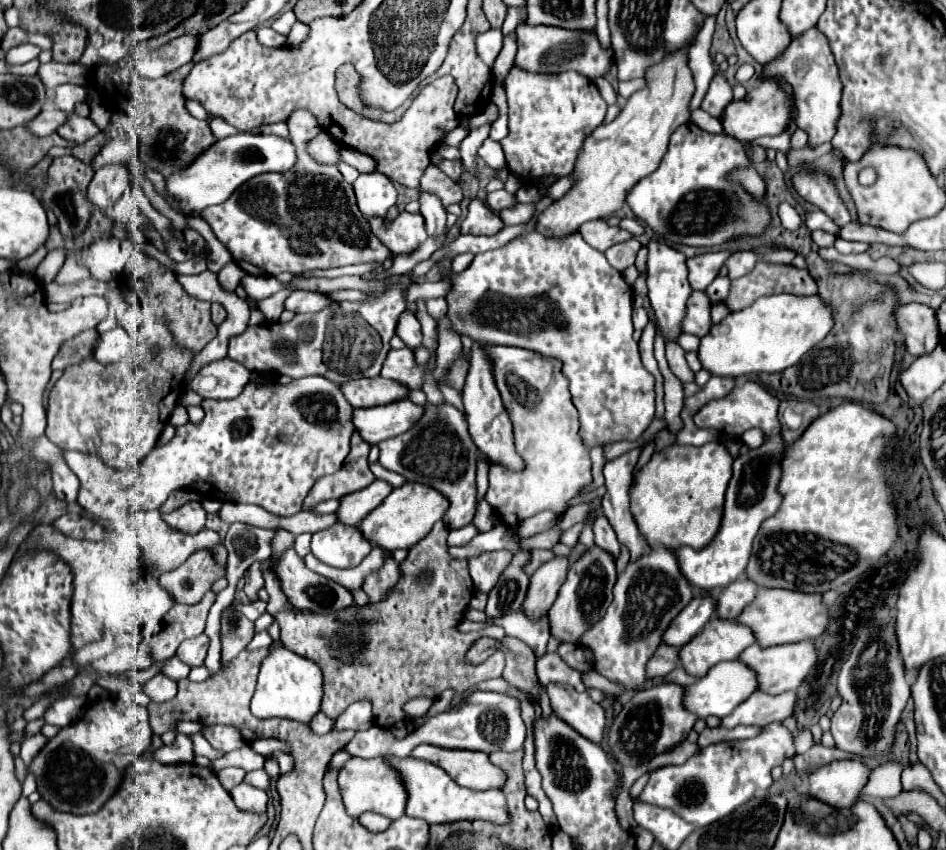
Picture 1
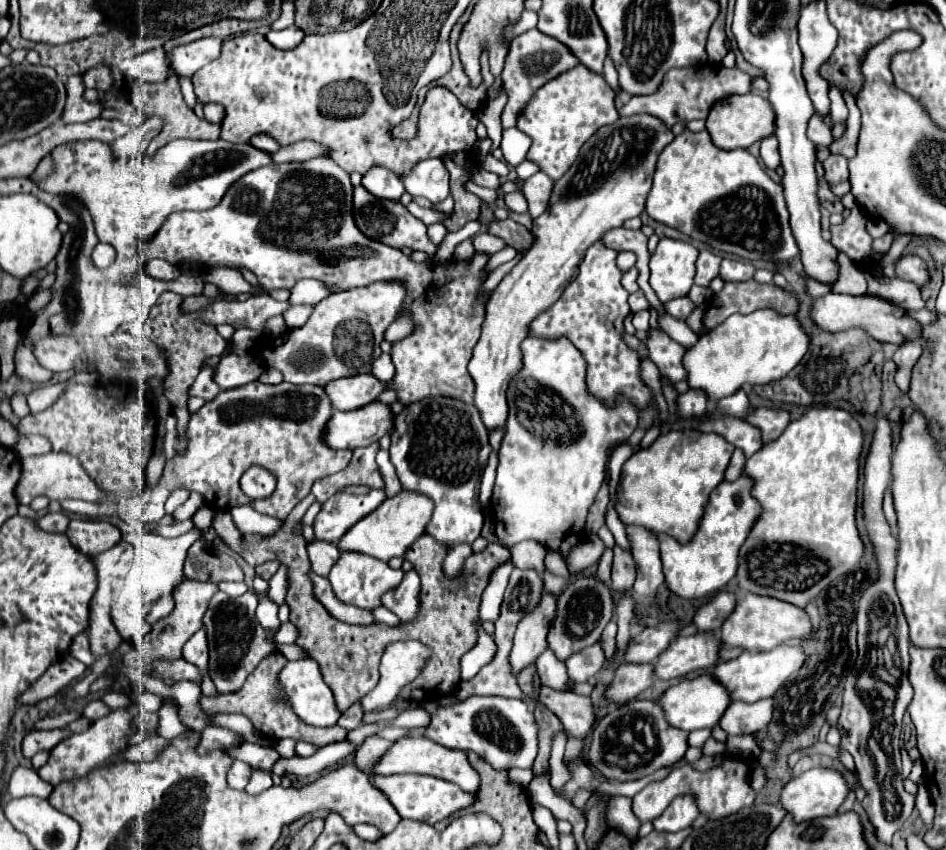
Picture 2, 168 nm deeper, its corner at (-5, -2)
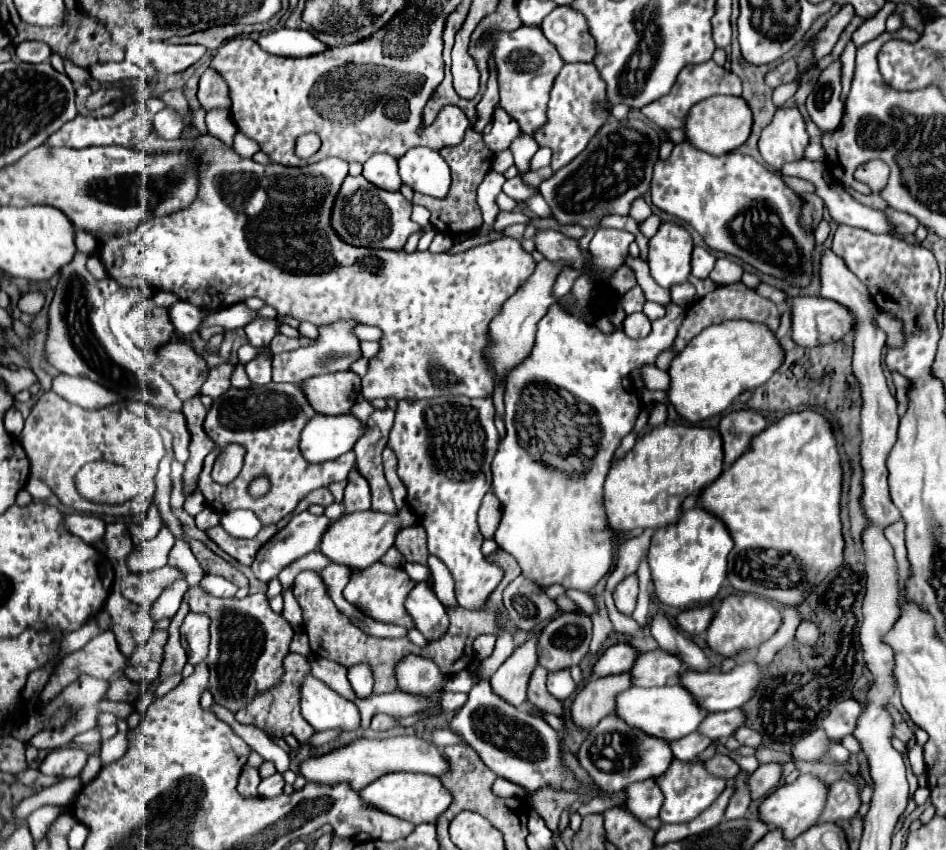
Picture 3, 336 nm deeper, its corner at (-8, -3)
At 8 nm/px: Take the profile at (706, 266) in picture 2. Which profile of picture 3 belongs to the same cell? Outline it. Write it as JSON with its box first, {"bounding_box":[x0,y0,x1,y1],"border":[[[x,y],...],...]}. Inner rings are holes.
{"bounding_box":[692,246,716,278],"border":[[[694,246],[694,250],[692,250],[692,276],[708,278],[714,262],[716,262],[716,258],[706,248]]]}

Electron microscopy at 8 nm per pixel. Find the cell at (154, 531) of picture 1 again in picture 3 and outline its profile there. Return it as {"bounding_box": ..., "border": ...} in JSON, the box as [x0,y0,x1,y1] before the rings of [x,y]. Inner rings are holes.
{"bounding_box":[168,540,204,586],"border":[[[176,540],[174,548],[168,554],[168,566],[180,570],[190,586],[196,586],[204,578],[204,570],[200,568],[194,554],[188,550],[188,544],[184,540]]]}

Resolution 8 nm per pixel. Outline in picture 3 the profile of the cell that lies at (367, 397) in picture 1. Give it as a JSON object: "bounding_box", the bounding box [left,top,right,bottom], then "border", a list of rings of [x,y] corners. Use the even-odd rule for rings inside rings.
{"bounding_box":[300,372,360,414],"border":[[[352,372],[320,374],[306,378],[300,388],[318,414],[346,414],[352,408],[352,394],[360,390],[360,376]]]}

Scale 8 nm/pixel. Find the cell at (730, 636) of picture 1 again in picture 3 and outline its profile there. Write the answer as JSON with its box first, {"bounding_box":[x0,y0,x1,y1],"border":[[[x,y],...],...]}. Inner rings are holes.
{"bounding_box":[630,648,682,688],"border":[[[658,648],[636,656],[630,668],[630,682],[632,686],[642,686],[642,688],[664,686],[678,676],[680,668],[682,662],[676,656]]]}

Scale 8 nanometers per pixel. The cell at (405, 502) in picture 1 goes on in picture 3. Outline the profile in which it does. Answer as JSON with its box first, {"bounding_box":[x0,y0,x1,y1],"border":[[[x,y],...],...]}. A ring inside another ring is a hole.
{"bounding_box":[320,508,416,570],"border":[[[402,508],[396,514],[396,518],[380,514],[380,512],[372,512],[372,510],[350,512],[350,514],[344,514],[342,518],[338,518],[336,522],[332,522],[326,528],[322,542],[320,542],[320,552],[324,556],[328,556],[334,564],[344,564],[344,566],[350,566],[350,568],[364,570],[370,564],[378,562],[386,554],[386,550],[394,544],[398,530],[408,528],[414,522],[416,522],[416,516],[408,508]]]}

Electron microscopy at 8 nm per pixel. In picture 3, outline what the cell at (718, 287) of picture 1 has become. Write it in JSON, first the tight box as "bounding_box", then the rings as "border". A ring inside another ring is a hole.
{"bounding_box":[670,282,696,308],"border":[[[690,282],[678,284],[678,286],[670,288],[670,298],[674,304],[688,308],[688,304],[692,304],[692,300],[696,300],[696,288]]]}

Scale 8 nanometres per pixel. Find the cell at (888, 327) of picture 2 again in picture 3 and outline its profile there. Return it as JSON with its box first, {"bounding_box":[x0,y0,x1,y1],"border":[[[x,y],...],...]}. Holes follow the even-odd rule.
{"bounding_box":[788,298,852,348],"border":[[[788,298],[792,312],[792,340],[802,348],[814,348],[840,340],[852,332],[850,310],[824,298]]]}

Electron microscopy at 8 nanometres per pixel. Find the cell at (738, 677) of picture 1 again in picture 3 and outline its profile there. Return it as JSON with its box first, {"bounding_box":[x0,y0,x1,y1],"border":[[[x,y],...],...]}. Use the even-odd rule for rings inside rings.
{"bounding_box":[614,684,708,740],"border":[[[670,684],[670,686],[660,686],[660,688],[628,688],[616,696],[616,708],[614,714],[624,720],[630,728],[642,730],[648,736],[662,738],[662,740],[678,740],[686,734],[696,732],[704,716],[708,714],[706,710],[700,710],[696,702],[692,702],[692,694],[688,694],[680,684]]]}

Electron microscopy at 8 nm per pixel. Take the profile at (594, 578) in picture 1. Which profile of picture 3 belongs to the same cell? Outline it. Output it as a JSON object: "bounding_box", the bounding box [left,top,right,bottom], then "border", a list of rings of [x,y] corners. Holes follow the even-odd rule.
{"bounding_box":[538,612,590,672],"border":[[[562,612],[538,634],[538,664],[550,672],[576,666],[588,654],[590,638],[590,616]]]}

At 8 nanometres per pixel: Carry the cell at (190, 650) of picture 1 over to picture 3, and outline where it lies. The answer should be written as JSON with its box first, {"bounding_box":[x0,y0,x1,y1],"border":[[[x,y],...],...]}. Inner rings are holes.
{"bounding_box":[180,612,210,664],"border":[[[188,612],[180,626],[180,642],[188,654],[190,664],[198,664],[208,656],[208,644],[210,644],[210,618],[208,614]]]}

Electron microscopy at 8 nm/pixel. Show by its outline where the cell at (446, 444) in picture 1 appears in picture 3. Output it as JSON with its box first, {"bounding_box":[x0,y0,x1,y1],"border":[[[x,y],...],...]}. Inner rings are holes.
{"bounding_box":[390,396,504,610],"border":[[[440,396],[424,402],[402,400],[390,432],[390,448],[398,458],[398,476],[408,490],[406,506],[426,530],[428,552],[448,566],[456,582],[458,606],[466,610],[484,608],[504,578],[500,566],[486,562],[480,550],[484,536],[476,522],[482,498],[492,484],[490,462],[498,440],[492,398],[468,396]]]}

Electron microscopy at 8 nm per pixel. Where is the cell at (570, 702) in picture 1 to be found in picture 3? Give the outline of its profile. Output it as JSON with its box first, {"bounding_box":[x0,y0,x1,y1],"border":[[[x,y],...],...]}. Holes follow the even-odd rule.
{"bounding_box":[528,666,562,716],"border":[[[536,666],[534,672],[530,674],[528,680],[528,704],[544,710],[544,712],[552,712],[556,716],[562,714],[562,704],[552,698],[546,690],[546,670],[542,666]]]}

